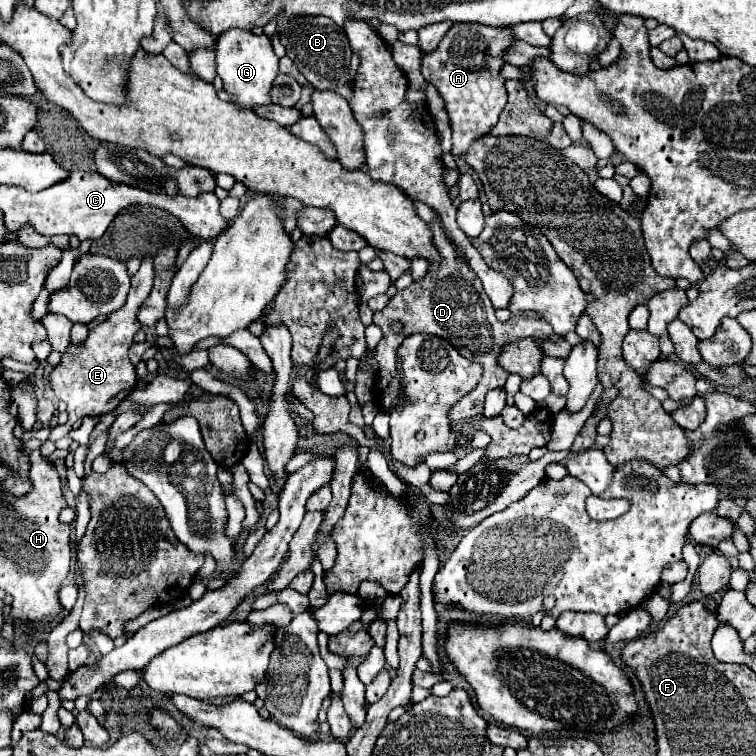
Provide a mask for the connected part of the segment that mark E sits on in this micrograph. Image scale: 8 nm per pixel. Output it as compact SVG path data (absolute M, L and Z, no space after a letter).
M147 254L143 256L137 274L131 276L131 290L127 296L127 304L119 312L111 314L105 322L95 326L83 344L71 344L63 354L61 364L51 370L51 388L55 396L67 404L68 414L68 421L64 426L56 426L52 429L49 436L51 441L56 442L66 436L72 430L75 420L79 418L109 414L137 386L139 378L135 374L135 366L131 364L127 352L133 344L133 336L141 330L141 324L137 320L137 310L147 300L151 288L153 288L153 256Z

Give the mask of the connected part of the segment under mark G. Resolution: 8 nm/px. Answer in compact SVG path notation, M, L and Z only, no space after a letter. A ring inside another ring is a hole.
M233 28L231 32L223 32L223 36L219 36L215 54L217 74L223 80L223 90L233 96L233 104L239 110L255 110L271 104L271 86L279 74L279 58L273 52L267 36L255 36L253 32Z

